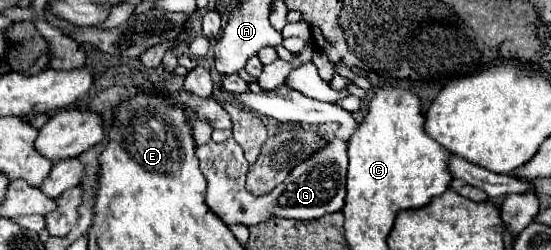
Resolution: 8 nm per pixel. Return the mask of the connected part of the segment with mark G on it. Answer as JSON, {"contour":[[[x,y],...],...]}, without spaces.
{"contour":[[[228,138],[224,142],[210,140],[208,144],[196,148],[196,156],[200,160],[200,170],[208,182],[206,204],[228,226],[232,224],[254,226],[272,216],[294,220],[318,220],[326,214],[340,212],[344,206],[348,168],[344,140],[334,138],[322,152],[316,152],[310,160],[298,164],[298,168],[294,168],[282,184],[278,184],[270,194],[264,196],[254,196],[246,190],[249,164],[244,158],[240,144],[234,138]]]}

